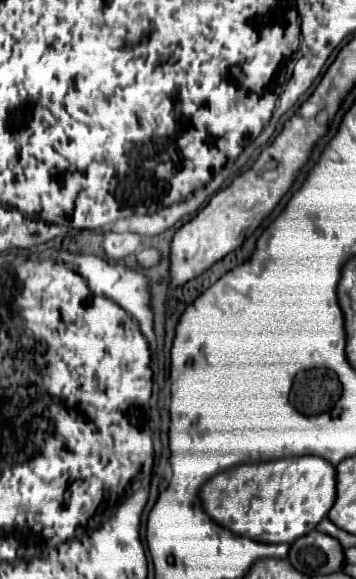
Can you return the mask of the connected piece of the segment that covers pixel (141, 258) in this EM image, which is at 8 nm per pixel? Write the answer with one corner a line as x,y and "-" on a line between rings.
145,248
137,254
137,264
143,268
151,268
159,262
159,252
155,248

